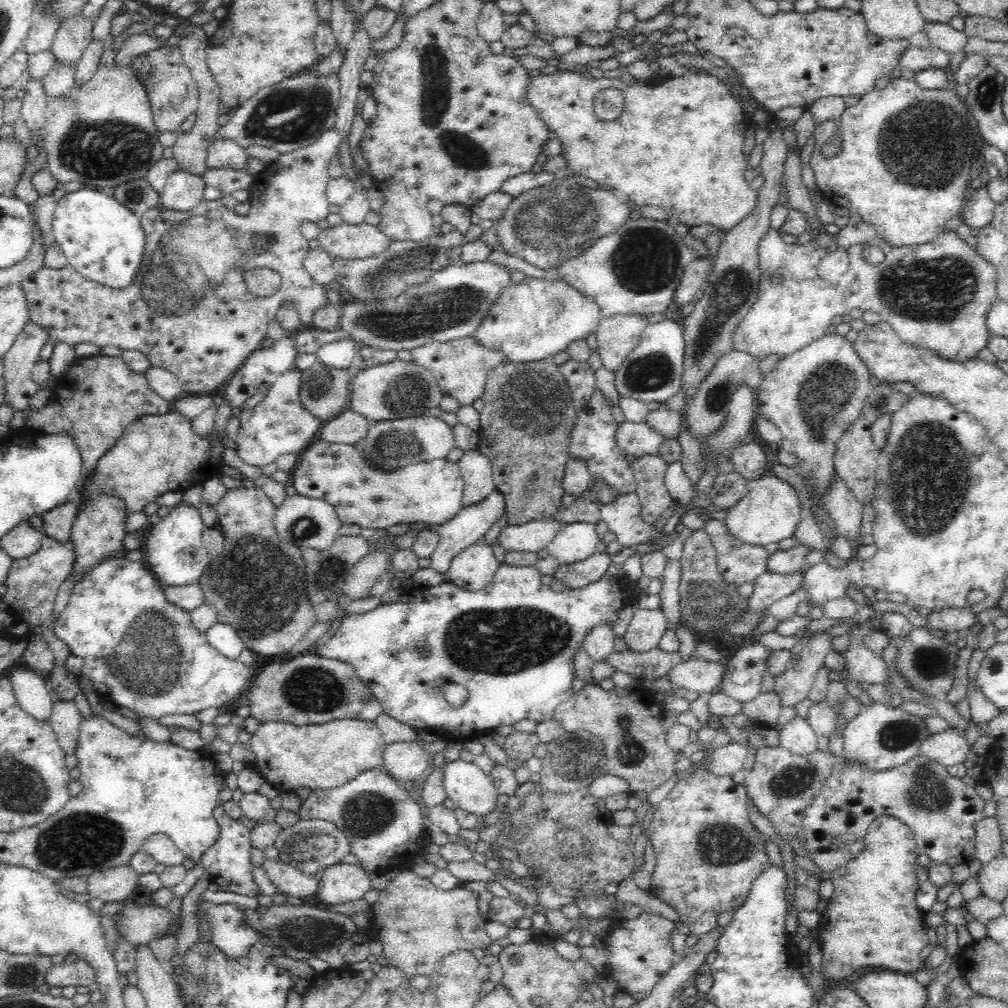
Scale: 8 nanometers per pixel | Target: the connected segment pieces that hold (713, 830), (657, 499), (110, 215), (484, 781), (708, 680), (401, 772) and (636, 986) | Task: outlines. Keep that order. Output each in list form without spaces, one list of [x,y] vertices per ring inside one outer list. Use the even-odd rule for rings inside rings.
[[[695,765],[684,777],[686,780],[682,781],[690,788],[672,788],[653,812],[649,838],[657,865],[648,890],[668,904],[679,915],[679,921],[688,925],[695,924],[706,912],[721,914],[738,910],[748,898],[752,881],[767,869],[770,860],[764,848],[765,836],[754,827],[748,817],[747,790],[734,783],[732,775],[716,776],[705,768],[699,770],[699,765]]]
[[[648,454],[636,457],[631,468],[638,484],[635,493],[639,497],[642,518],[654,525],[664,511],[676,504],[665,488],[667,463],[658,454]]]
[[[84,186],[74,192],[66,192],[57,201],[51,224],[55,242],[60,245],[67,264],[73,266],[84,278],[117,290],[124,290],[134,284],[134,276],[140,268],[147,236],[140,220],[116,198],[107,196],[100,189]]]
[[[446,761],[444,766],[444,790],[456,808],[461,808],[481,820],[496,810],[498,792],[488,777],[473,762]]]
[[[692,658],[675,664],[667,675],[672,688],[713,693],[718,690],[724,673],[724,661]]]
[[[392,742],[383,754],[382,768],[402,783],[416,780],[427,768],[427,755],[415,742]]]
[[[643,912],[637,918],[626,919],[620,926],[612,928],[608,934],[606,950],[612,977],[618,981],[619,990],[632,996],[634,1000],[644,1000],[652,988],[660,983],[674,965],[675,952],[671,944],[671,934],[675,924],[662,916]]]

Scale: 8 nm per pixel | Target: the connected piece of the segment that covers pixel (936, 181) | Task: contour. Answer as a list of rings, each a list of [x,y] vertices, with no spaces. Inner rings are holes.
[[[899,77],[882,90],[870,90],[855,106],[842,112],[839,122],[824,120],[815,126],[815,147],[809,166],[815,172],[822,198],[859,214],[864,223],[875,227],[878,237],[892,246],[930,242],[947,221],[959,216],[970,193],[969,172],[974,152],[974,134],[968,124],[970,118],[965,101],[955,90],[926,90],[916,83],[914,77]],[[835,134],[841,138],[840,152],[826,158],[820,150]]]

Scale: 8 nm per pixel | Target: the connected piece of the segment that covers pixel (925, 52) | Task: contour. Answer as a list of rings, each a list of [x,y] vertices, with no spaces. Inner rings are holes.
[[[930,45],[928,48],[921,49],[916,46],[908,46],[906,52],[902,54],[898,66],[900,68],[909,68],[914,73],[927,70],[926,68],[943,68],[950,64],[951,55],[944,50]]]

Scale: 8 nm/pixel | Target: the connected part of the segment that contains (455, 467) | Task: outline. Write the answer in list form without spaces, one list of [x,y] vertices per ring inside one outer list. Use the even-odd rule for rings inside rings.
[[[317,439],[306,451],[299,454],[298,462],[290,472],[289,483],[296,488],[297,494],[322,499],[332,504],[342,523],[356,524],[362,528],[380,530],[394,524],[412,524],[412,522],[439,525],[454,518],[454,515],[463,508],[464,482],[458,463],[454,464],[440,458],[430,462],[410,464],[396,470],[385,470],[371,464],[356,444],[335,444]]]

